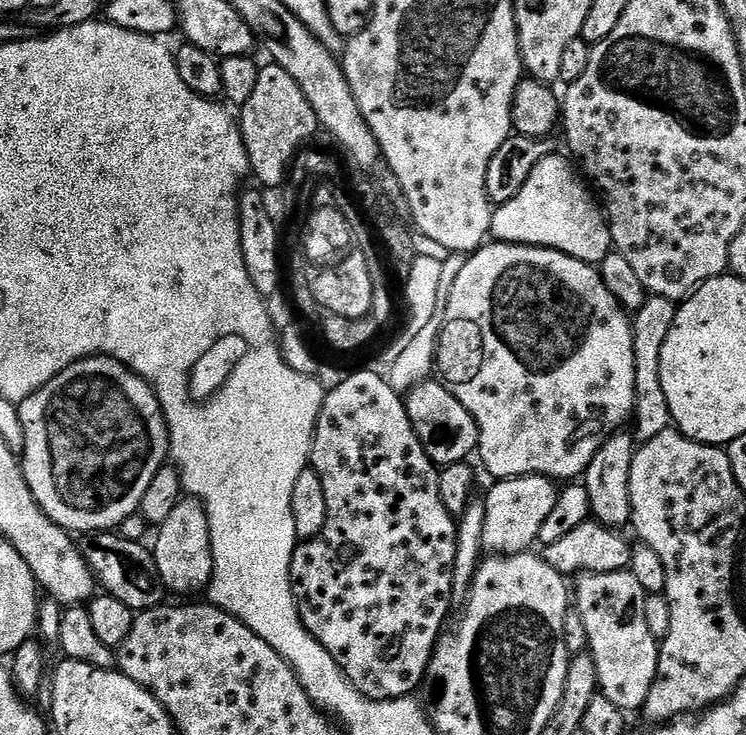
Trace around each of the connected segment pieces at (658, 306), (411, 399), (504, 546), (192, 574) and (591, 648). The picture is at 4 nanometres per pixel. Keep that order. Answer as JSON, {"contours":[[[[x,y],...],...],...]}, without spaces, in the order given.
{"contours":[[[[649,295],[639,310],[631,317],[632,350],[634,354],[634,382],[636,383],[636,411],[634,413],[634,440],[637,445],[644,445],[658,434],[666,431],[672,424],[670,406],[666,394],[662,394],[660,381],[660,355],[666,342],[666,334],[676,317],[677,305],[661,296]]],[[[425,382],[412,389],[407,393],[406,403],[408,405],[408,417],[412,423],[414,434],[418,438],[418,442],[422,446],[422,450],[432,463],[437,466],[447,466],[449,464],[463,464],[469,459],[468,455],[477,451],[476,443],[478,442],[478,430],[474,418],[466,410],[464,406],[452,394],[448,388],[440,382]]],[[[516,476],[513,480],[496,480],[493,485],[488,497],[482,500],[485,522],[480,535],[481,549],[488,554],[529,551],[536,544],[538,526],[542,526],[554,506],[557,485],[546,476]]],[[[195,498],[181,499],[170,510],[166,522],[156,529],[156,549],[151,549],[154,571],[159,583],[172,592],[196,592],[207,589],[212,578],[212,545],[208,543],[208,516]]],[[[628,570],[610,574],[589,572],[581,575],[576,582],[574,608],[580,613],[582,626],[586,626],[587,651],[596,667],[599,691],[625,713],[632,714],[635,708],[636,711],[643,709],[660,657],[657,637],[650,634],[644,618],[644,587]]]]}

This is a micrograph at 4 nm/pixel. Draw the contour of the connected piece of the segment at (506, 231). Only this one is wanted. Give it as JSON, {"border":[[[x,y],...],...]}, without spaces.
{"border":[[[555,152],[538,162],[515,198],[493,211],[489,235],[497,243],[552,248],[593,266],[612,250],[612,235],[595,195],[576,173],[573,161]]]}

